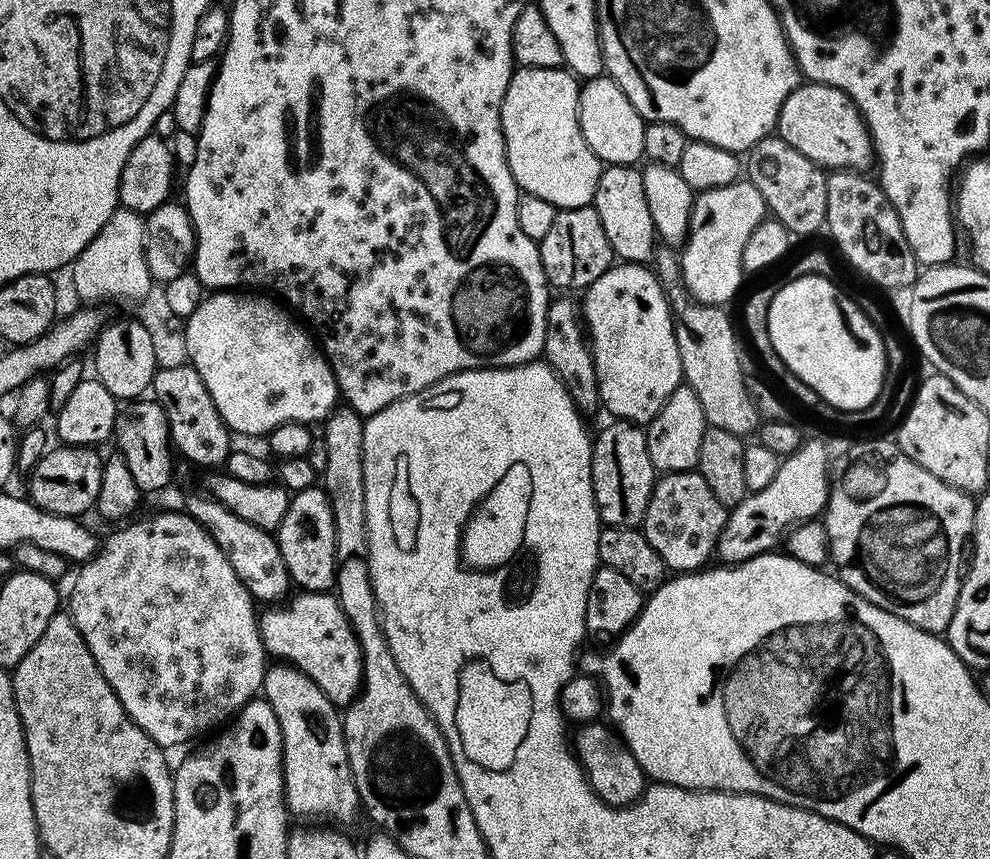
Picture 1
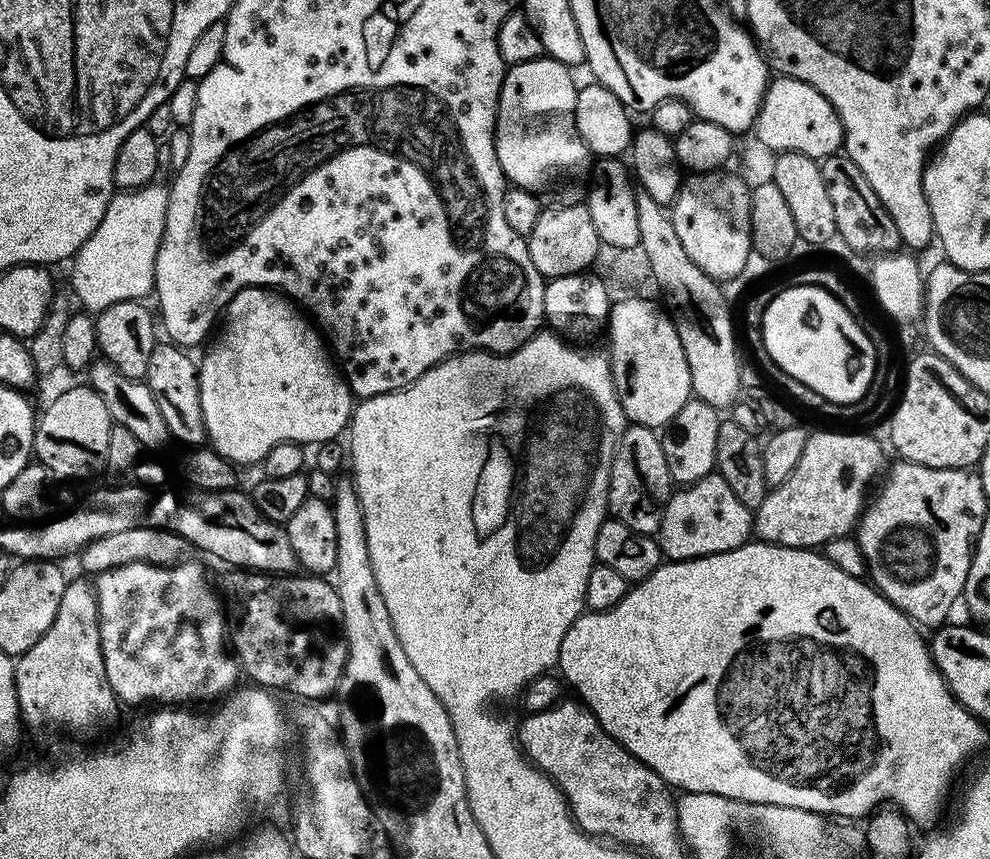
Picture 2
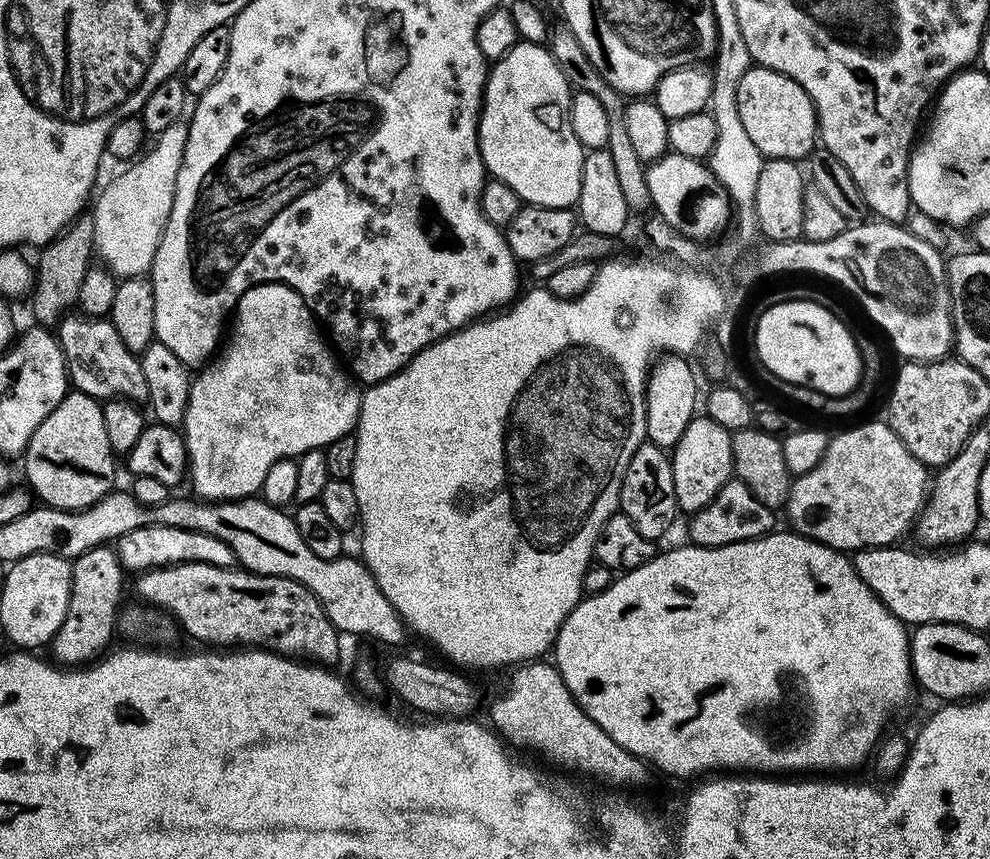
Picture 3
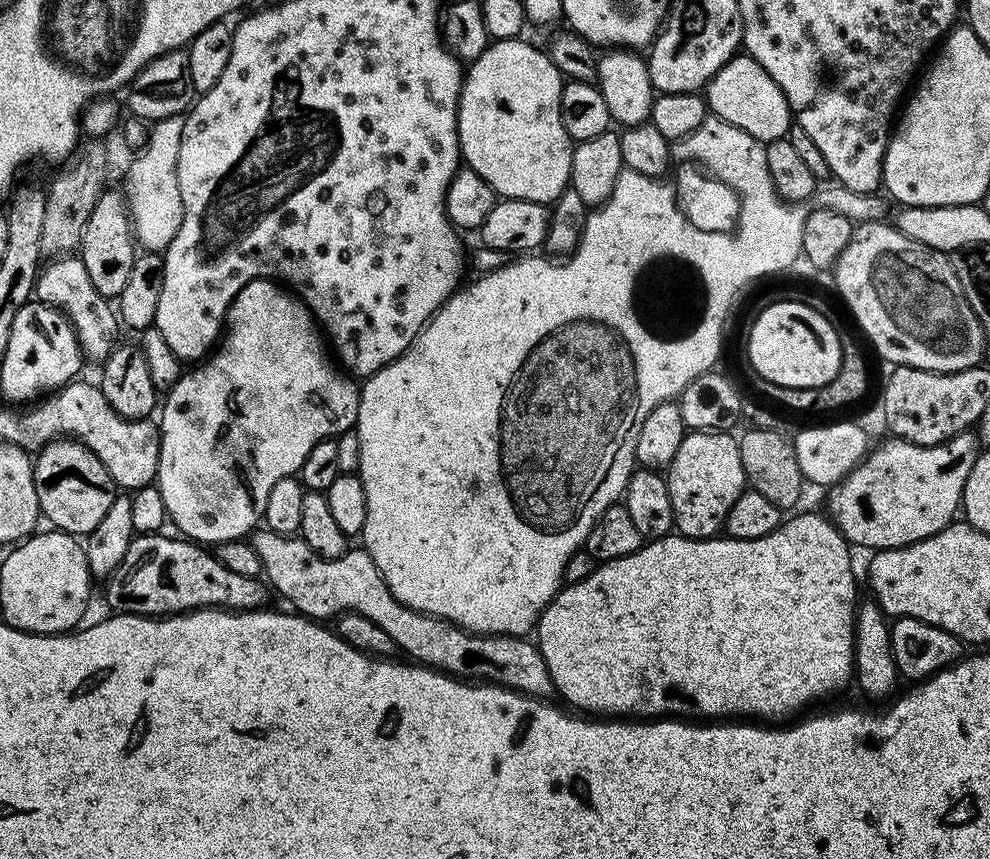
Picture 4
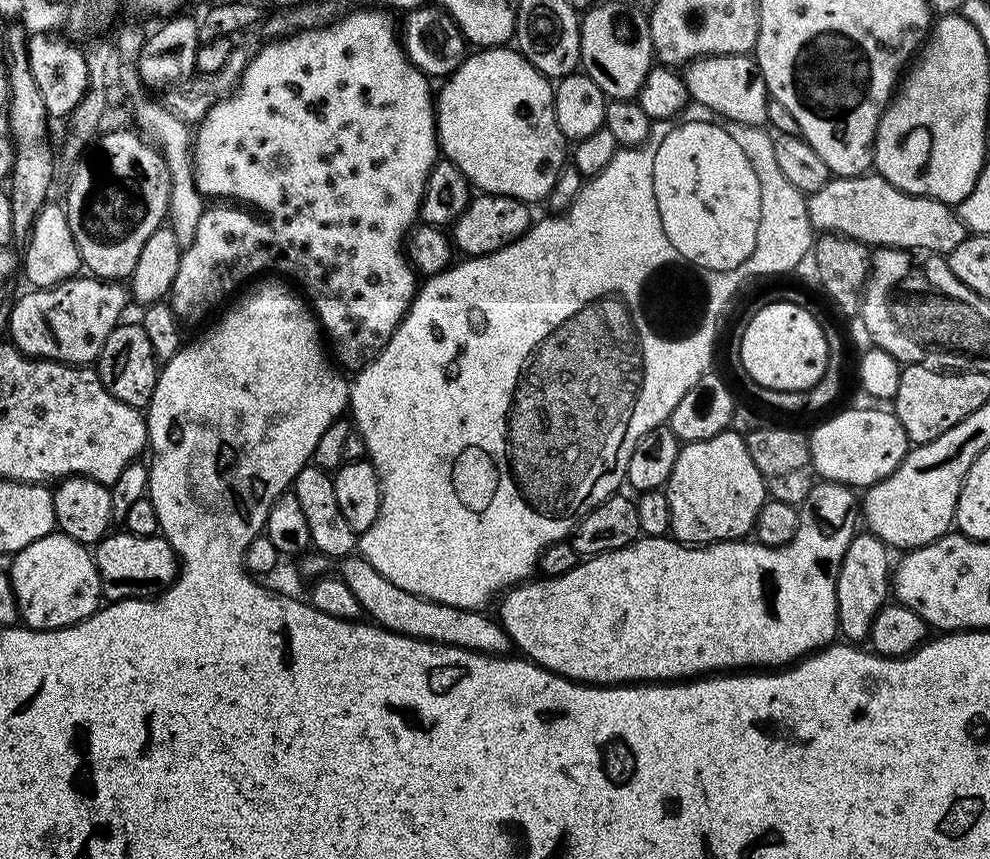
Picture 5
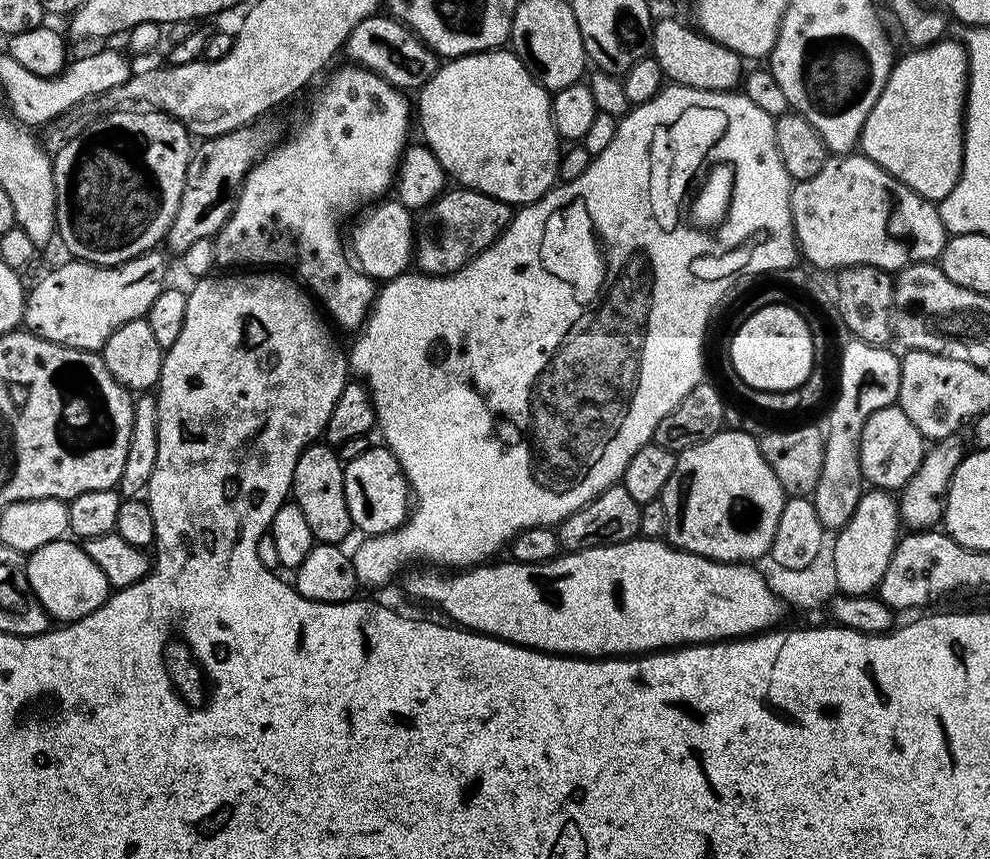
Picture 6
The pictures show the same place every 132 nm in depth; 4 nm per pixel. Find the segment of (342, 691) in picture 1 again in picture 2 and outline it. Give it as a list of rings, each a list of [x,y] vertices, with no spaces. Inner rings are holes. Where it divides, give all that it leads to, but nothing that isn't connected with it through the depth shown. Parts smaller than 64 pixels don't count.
[[[232,570],[224,580],[224,592],[226,597],[226,608],[230,613],[230,648],[236,657],[237,664],[240,665],[241,673],[245,677],[249,676],[253,685],[269,690],[281,688],[284,692],[289,692],[292,696],[301,696],[299,699],[304,702],[320,702],[323,696],[328,696],[337,691],[340,686],[340,679],[346,670],[346,658],[348,657],[348,643],[344,640],[344,633],[338,627],[340,615],[342,614],[342,602],[338,602],[338,594],[335,587],[327,579],[313,576],[311,574],[265,574],[255,570]]]

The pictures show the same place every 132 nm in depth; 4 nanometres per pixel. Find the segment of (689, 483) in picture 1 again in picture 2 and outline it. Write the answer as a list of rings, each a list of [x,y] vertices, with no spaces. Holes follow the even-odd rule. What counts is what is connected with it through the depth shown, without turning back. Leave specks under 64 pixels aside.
[[[713,470],[694,484],[680,486],[673,491],[662,514],[658,533],[660,551],[669,561],[693,560],[719,552],[729,552],[749,543],[754,532],[753,509],[742,506],[741,500],[730,490],[726,478]]]

